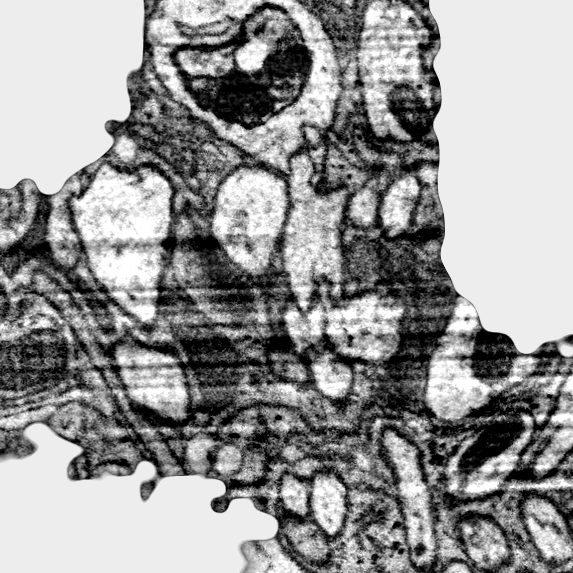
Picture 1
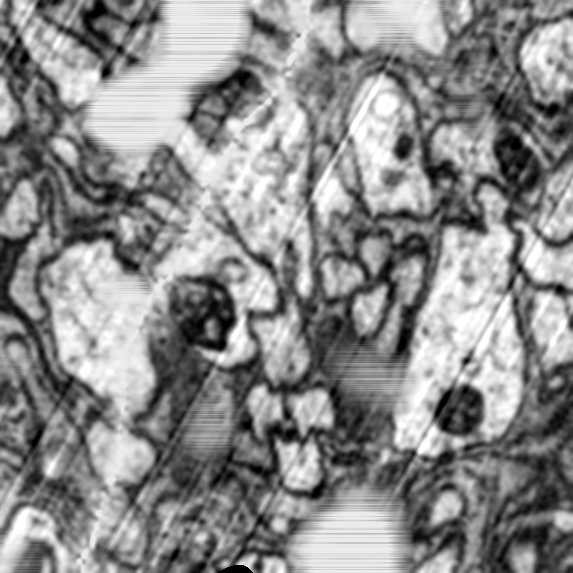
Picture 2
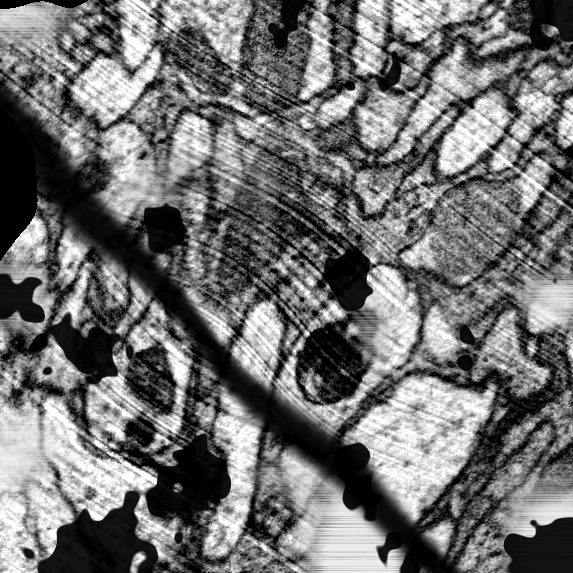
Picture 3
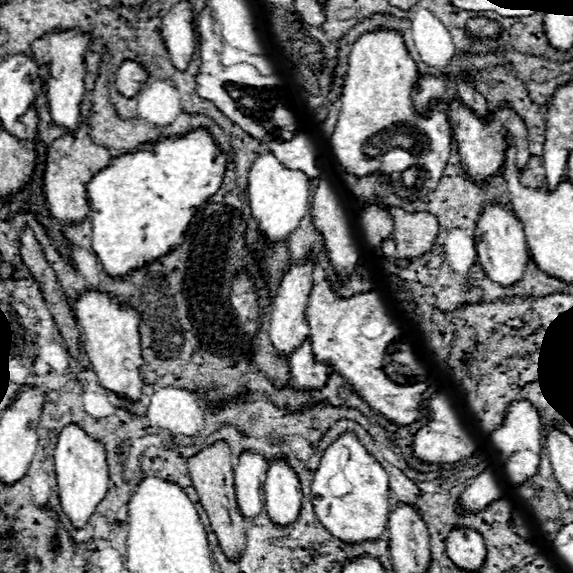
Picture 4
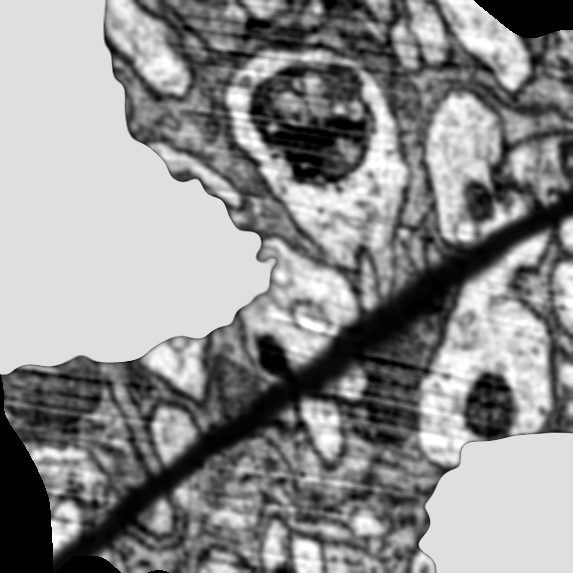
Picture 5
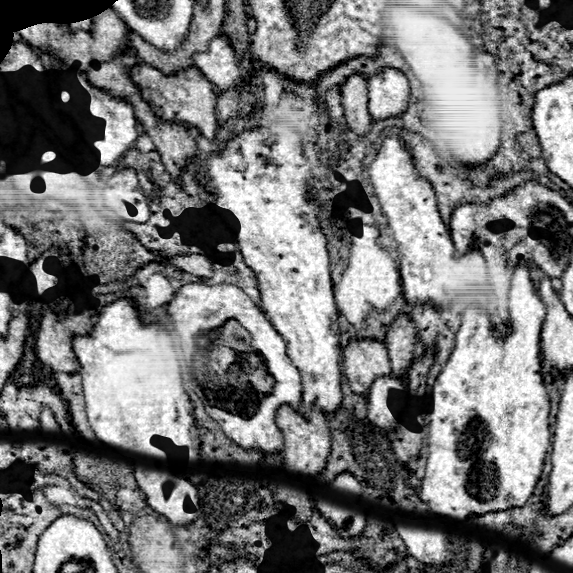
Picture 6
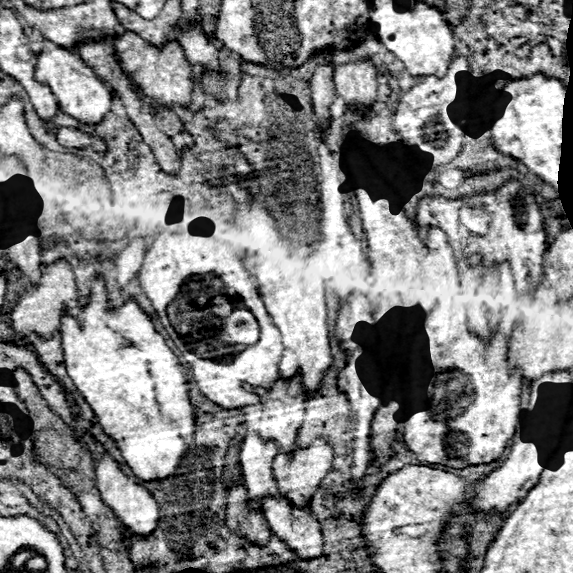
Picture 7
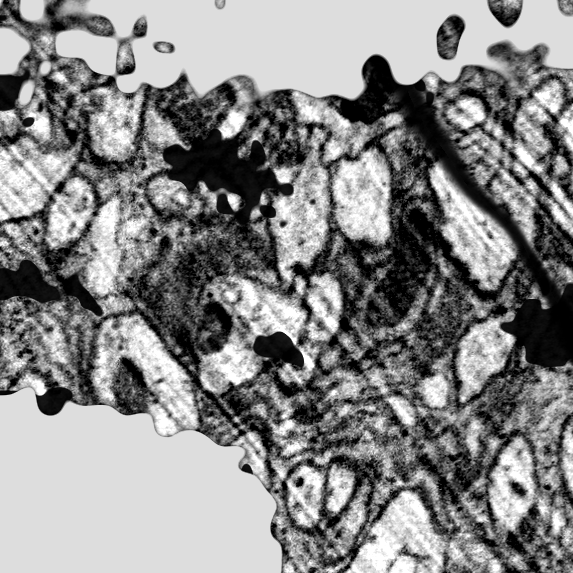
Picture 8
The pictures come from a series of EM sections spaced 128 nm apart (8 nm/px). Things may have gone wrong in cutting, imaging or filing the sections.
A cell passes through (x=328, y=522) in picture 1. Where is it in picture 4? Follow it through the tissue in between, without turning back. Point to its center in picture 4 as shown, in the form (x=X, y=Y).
(x=283, y=494)

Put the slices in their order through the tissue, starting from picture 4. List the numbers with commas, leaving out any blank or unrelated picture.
4, 8, 1, 5, 2, 6, 7, 3

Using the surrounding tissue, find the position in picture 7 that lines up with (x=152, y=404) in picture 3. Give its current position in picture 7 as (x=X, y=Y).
(x=443, y=425)

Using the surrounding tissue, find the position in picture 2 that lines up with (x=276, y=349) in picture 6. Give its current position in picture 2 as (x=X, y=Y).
(x=254, y=289)

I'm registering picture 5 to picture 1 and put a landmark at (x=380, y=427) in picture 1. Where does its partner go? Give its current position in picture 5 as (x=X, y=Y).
(x=365, y=452)

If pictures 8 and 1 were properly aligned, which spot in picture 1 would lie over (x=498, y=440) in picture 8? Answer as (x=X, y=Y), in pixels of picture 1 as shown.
(x=137, y=439)

